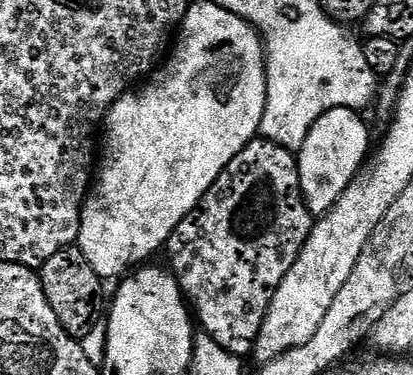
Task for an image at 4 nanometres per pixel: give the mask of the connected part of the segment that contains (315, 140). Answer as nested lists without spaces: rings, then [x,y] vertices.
[[[332,108],[332,112],[324,112],[324,116],[312,124],[308,140],[304,140],[302,149],[297,151],[302,197],[311,214],[325,216],[367,161],[371,153],[370,130],[362,117],[359,111],[348,108]]]

